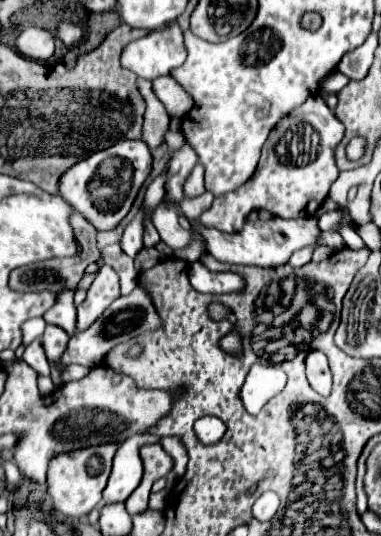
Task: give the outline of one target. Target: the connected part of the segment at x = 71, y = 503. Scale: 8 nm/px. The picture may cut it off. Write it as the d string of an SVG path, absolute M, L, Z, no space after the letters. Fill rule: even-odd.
M104 443L100 447L86 447L68 451L64 455L56 455L48 469L48 495L52 499L52 507L72 519L80 519L88 515L98 501L102 501L102 491L106 487L106 481L110 477L112 469L112 457L120 443Z

